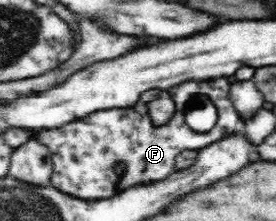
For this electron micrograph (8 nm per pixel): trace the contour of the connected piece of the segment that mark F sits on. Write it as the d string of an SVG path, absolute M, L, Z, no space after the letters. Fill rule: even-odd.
M227 78L212 81L187 81L168 88L169 95L175 104L175 113L166 124L156 126L148 115L148 104L156 100L162 90L154 87L140 94L132 108L110 107L88 113L85 117L74 119L72 122L52 127L51 129L40 129L38 141L49 148L50 157L53 162L53 171L50 186L58 190L76 196L76 198L88 198L88 200L100 200L100 198L112 198L120 194L120 190L128 190L130 186L148 184L162 180L170 176L174 170L175 160L183 150L200 150L218 139L227 137L228 134L244 134L245 121L239 115L229 97L230 83ZM124 164L125 171L116 173L116 166Z

